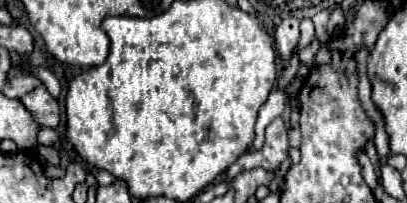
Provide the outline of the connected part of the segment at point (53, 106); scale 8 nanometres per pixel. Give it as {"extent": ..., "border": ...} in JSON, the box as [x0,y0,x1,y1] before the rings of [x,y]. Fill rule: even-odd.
{"extent":[21,85,59,129],"border":[[[45,85],[35,87],[31,93],[21,97],[21,103],[37,117],[37,121],[43,127],[51,127],[55,129],[59,125],[59,105],[57,101],[51,97],[51,93],[45,89]]]}

